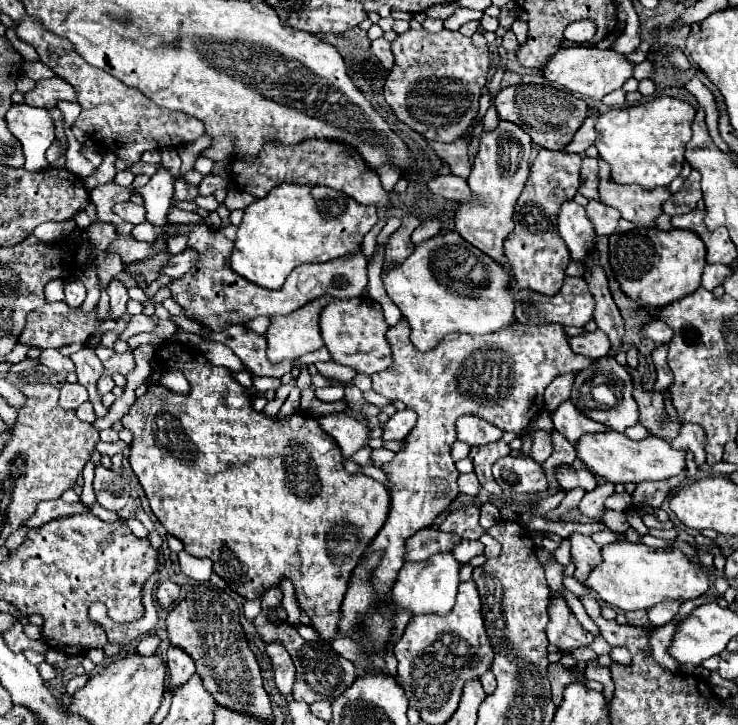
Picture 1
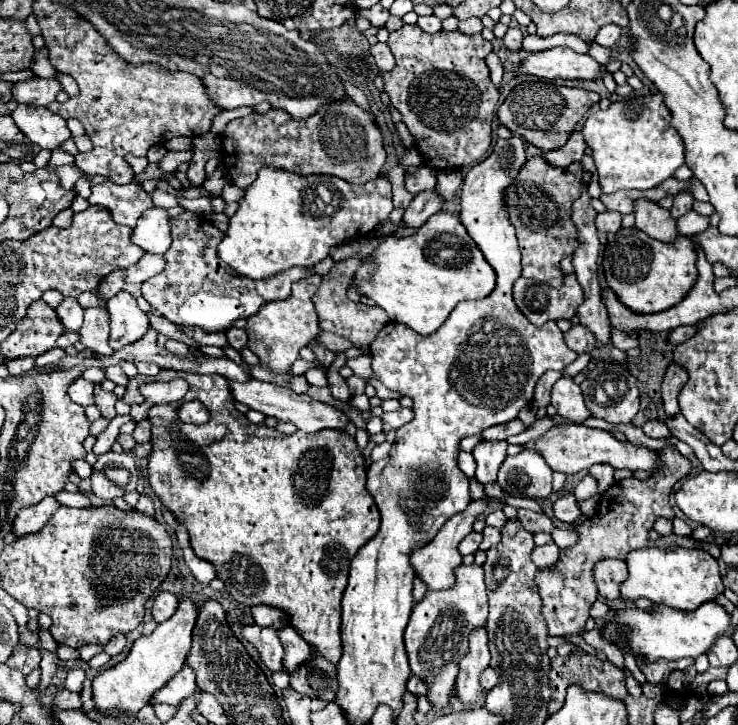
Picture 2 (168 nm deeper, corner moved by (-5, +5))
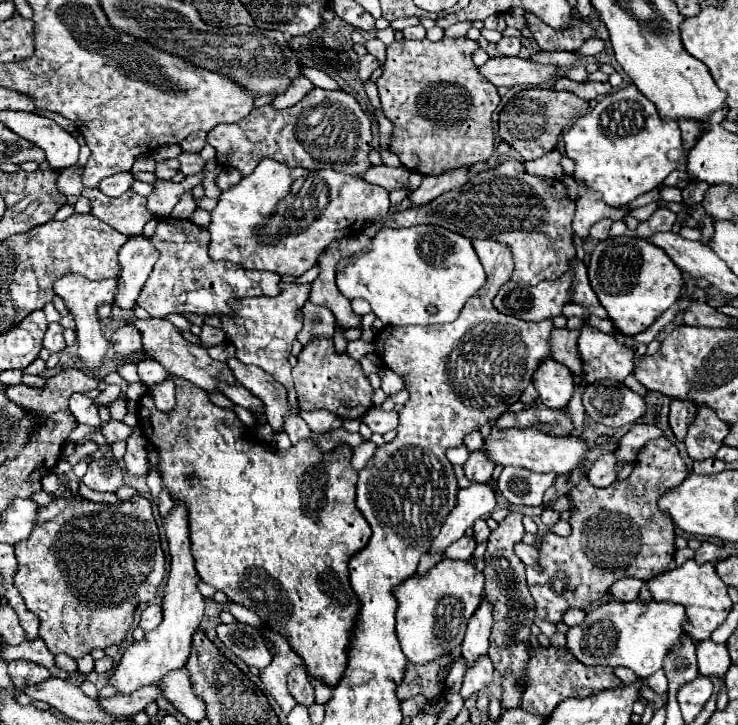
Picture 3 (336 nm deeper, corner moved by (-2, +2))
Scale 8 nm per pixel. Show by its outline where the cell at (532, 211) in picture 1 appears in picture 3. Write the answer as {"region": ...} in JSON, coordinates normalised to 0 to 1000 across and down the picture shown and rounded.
{"region":[[[691,219],[669,233],[653,236],[640,244],[615,266],[602,266],[599,272],[583,277],[572,286],[556,286],[545,294],[526,297],[515,308],[504,308],[493,316],[493,324],[509,324],[515,313],[556,313],[564,308],[596,310],[621,321],[640,327],[672,327],[691,338],[696,352],[696,379],[699,390],[729,393],[732,388],[756,385],[772,371],[772,360],[780,354],[775,302],[780,294],[778,277],[764,269],[767,258],[756,247],[737,247],[713,239],[710,225]]]}

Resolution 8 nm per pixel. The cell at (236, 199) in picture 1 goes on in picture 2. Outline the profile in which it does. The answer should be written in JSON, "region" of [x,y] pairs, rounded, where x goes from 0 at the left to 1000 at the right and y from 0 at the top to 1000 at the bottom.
{"region":[[[305,254],[305,259],[302,259],[302,265],[299,265],[299,273],[305,276],[305,279],[324,279],[324,273],[329,270],[329,262],[324,259],[324,257],[318,257],[318,254]]]}

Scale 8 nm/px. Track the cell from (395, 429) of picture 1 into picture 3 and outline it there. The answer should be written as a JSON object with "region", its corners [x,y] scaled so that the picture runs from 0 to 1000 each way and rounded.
{"region":[[[504,564],[499,567],[491,581],[507,594],[507,597],[523,597],[539,589],[539,570],[531,567],[520,567],[520,564]]]}

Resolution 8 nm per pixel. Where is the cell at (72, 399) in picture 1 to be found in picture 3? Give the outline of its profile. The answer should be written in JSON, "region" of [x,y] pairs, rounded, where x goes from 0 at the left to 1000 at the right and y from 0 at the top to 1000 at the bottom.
{"region":[[[100,542],[95,548],[95,567],[106,583],[119,583],[119,586],[136,589],[133,564],[130,564],[127,553],[122,548],[117,548],[114,542]]]}

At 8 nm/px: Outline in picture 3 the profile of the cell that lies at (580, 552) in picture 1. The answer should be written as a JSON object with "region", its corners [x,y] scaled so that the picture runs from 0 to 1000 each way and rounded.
{"region":[[[843,796],[840,801],[835,801],[827,812],[824,821],[832,823],[835,829],[859,829],[870,812],[873,801],[859,799],[859,796]]]}

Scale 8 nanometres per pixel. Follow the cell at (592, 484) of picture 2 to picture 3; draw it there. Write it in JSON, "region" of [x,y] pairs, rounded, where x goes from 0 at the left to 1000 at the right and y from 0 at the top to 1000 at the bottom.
{"region":[[[818,628],[818,630],[813,630],[813,633],[802,641],[802,647],[797,650],[797,663],[799,663],[805,672],[810,672],[810,674],[824,672],[824,669],[832,666],[832,661],[835,661],[835,647],[832,647],[832,641],[835,641],[832,628]]]}

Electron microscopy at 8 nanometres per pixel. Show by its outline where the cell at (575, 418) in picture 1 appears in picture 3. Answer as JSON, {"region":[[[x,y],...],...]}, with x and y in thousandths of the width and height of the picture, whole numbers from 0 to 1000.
{"region":[[[751,495],[737,498],[726,512],[724,531],[732,542],[732,553],[748,564],[764,564],[778,545],[778,517],[767,503]]]}

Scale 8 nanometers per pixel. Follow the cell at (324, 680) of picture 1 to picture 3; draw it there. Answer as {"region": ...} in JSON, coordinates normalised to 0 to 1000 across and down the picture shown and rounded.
{"region":[[[398,923],[398,926],[390,931],[390,950],[393,950],[393,956],[398,959],[398,964],[401,964],[407,972],[420,975],[423,970],[428,970],[425,948],[417,942],[417,934],[415,934],[415,926],[412,926],[412,923]]]}

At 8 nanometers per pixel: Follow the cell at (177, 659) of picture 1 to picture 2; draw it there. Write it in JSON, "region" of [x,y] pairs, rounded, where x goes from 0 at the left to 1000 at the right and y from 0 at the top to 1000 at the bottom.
{"region":[[[248,919],[248,924],[243,924],[221,946],[221,952],[213,952],[210,963],[205,963],[202,971],[243,974],[243,968],[248,968],[248,963],[256,963],[259,957],[264,957],[264,952],[267,952],[267,946],[264,946],[264,927],[256,919]]]}

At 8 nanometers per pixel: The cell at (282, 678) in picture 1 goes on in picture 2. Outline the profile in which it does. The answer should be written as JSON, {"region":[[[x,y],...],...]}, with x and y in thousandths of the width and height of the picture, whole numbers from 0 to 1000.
{"region":[[[348,861],[329,863],[329,880],[343,888],[364,924],[383,924],[383,891],[375,880],[373,866],[351,866]]]}

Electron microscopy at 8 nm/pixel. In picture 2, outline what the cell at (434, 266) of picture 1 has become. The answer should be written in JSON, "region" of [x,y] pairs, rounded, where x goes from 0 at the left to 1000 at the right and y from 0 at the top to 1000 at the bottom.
{"region":[[[592,292],[557,326],[524,323],[519,334],[503,348],[503,353],[489,361],[476,392],[489,408],[503,411],[514,425],[519,425],[530,444],[543,444],[557,455],[579,463],[592,458],[592,452],[606,441],[619,417],[663,408],[671,397],[671,372],[654,356],[644,334],[638,334],[638,326],[625,312],[622,301],[608,292]]]}

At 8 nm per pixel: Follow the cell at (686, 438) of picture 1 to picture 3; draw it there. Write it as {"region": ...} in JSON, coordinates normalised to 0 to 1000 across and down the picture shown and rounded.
{"region":[[[894,603],[889,608],[881,608],[867,625],[864,625],[867,641],[854,652],[851,661],[835,663],[824,669],[821,674],[808,674],[797,666],[797,661],[786,661],[786,666],[772,677],[772,686],[778,691],[775,699],[775,738],[772,741],[759,741],[753,735],[740,735],[732,746],[732,771],[726,779],[713,782],[713,799],[715,799],[715,812],[726,829],[726,851],[740,854],[745,859],[762,859],[764,846],[775,837],[780,840],[797,840],[802,829],[813,829],[824,807],[829,801],[837,801],[840,796],[862,796],[875,801],[878,796],[886,796],[889,790],[900,788],[905,777],[913,768],[913,741],[916,741],[916,727],[913,719],[894,705],[892,688],[905,677],[921,669],[930,655],[930,639],[921,630],[916,614],[911,614],[902,603]]]}

